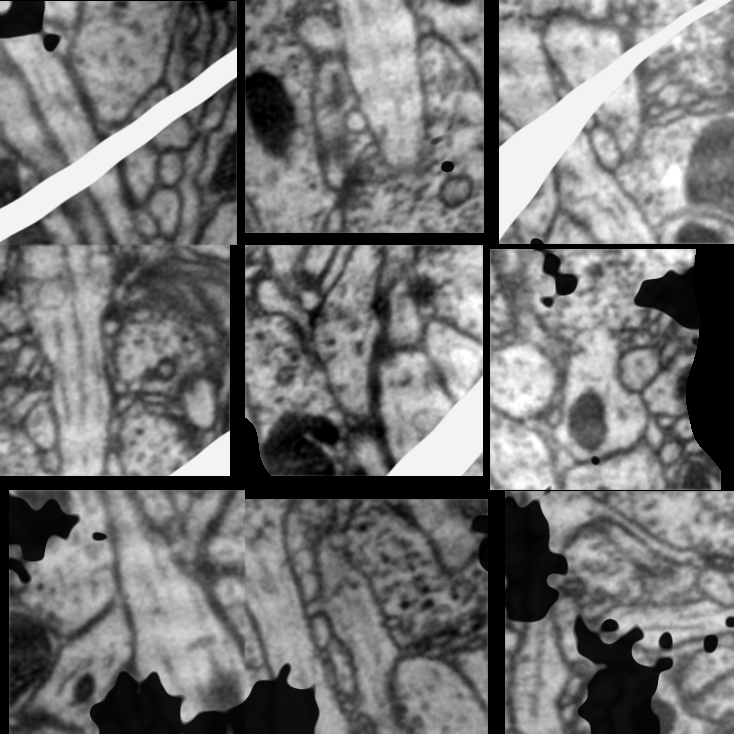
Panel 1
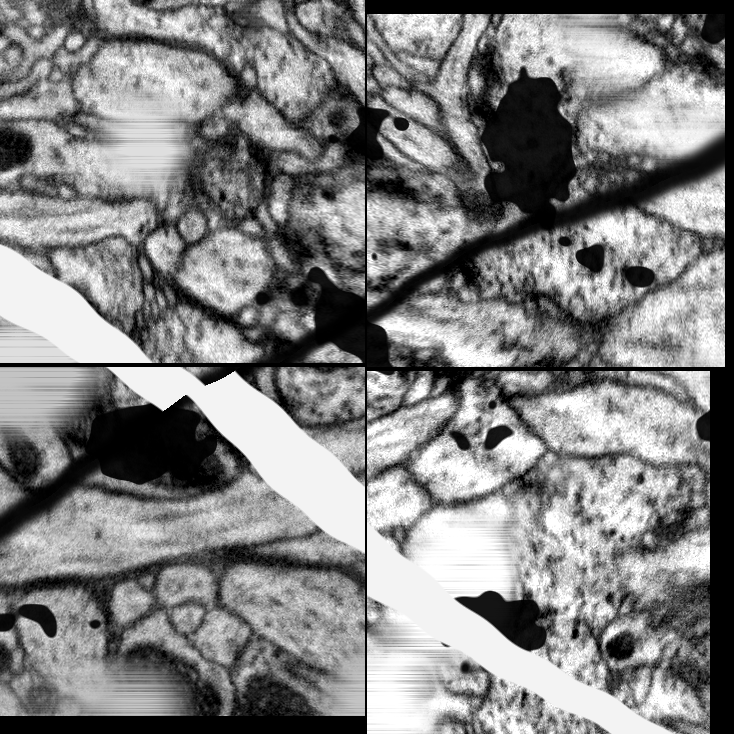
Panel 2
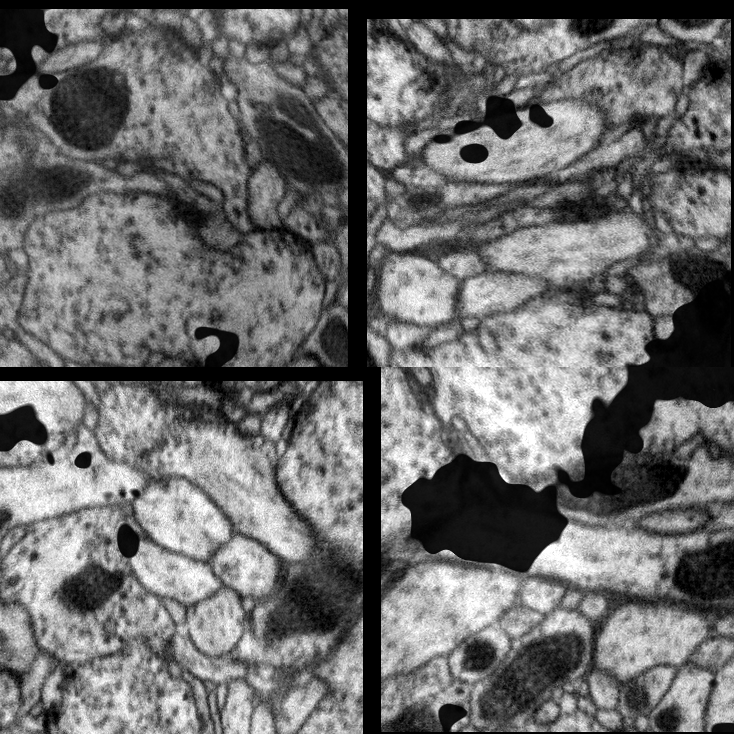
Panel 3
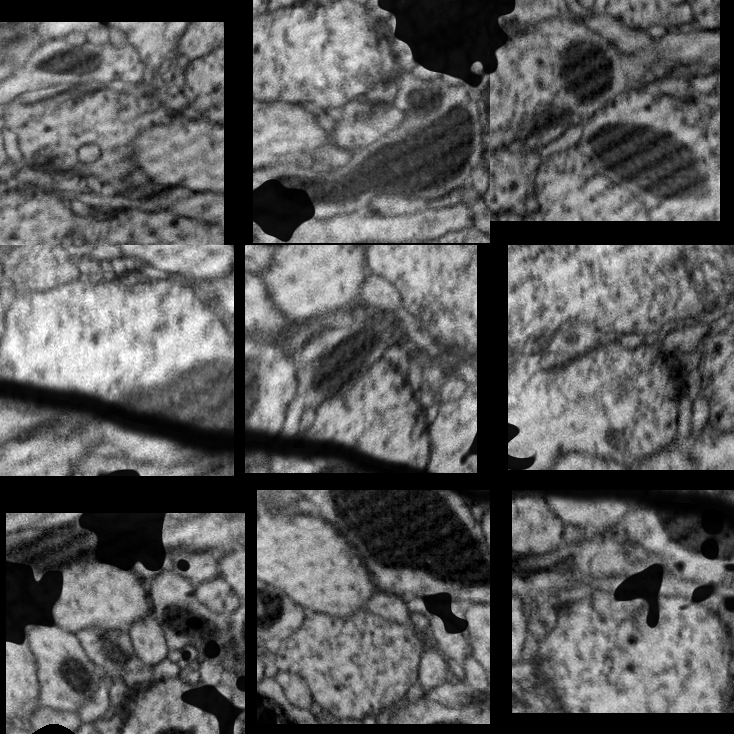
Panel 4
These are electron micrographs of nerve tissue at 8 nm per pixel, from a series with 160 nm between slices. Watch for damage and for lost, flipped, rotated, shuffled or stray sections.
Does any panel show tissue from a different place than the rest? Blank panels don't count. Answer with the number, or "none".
none

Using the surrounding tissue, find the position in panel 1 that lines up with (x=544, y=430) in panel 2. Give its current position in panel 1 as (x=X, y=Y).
(x=377, y=637)

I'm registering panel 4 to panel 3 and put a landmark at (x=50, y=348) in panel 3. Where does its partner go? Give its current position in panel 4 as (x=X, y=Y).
(x=678, y=325)

